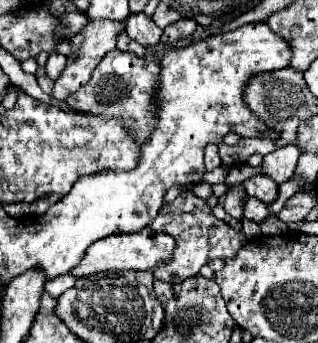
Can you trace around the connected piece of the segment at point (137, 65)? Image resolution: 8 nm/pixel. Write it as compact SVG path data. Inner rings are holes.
M109 51L99 67L93 71L93 77L89 79L87 85L83 85L77 93L67 97L67 105L77 109L77 111L89 111L97 115L107 115L107 117L123 117L125 125L131 127L137 145L141 145L147 135L155 127L155 119L151 113L153 105L153 95L155 95L155 81L159 75L159 65L149 61L149 59L139 59L137 55L123 53L123 51Z

